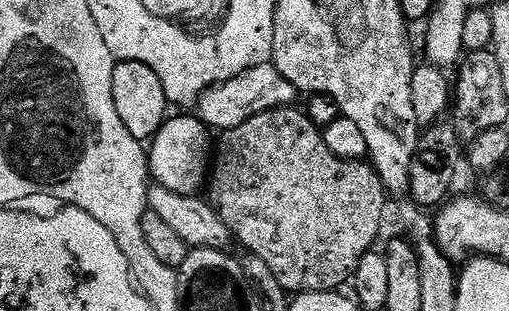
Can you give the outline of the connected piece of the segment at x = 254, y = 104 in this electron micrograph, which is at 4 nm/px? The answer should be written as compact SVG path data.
M267 64L248 68L240 72L240 76L207 90L196 103L196 114L211 131L225 132L232 128L240 128L244 120L252 120L252 116L260 116L260 112L268 112L281 106L294 106L294 97L299 97L299 94L300 91L288 80L284 80L284 76L280 76L274 65Z

